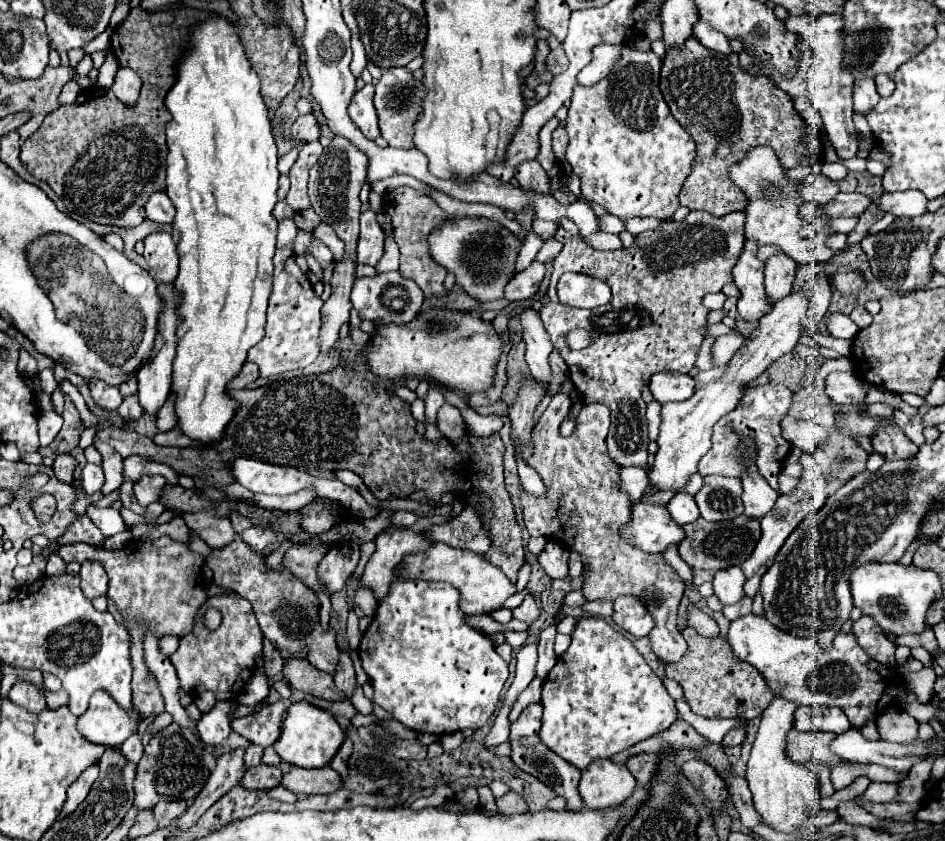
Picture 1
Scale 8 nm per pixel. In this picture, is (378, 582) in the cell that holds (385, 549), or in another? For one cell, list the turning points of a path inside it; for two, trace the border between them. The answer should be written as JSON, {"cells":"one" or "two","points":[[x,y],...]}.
{"cells":"one","points":[[377,566]]}

